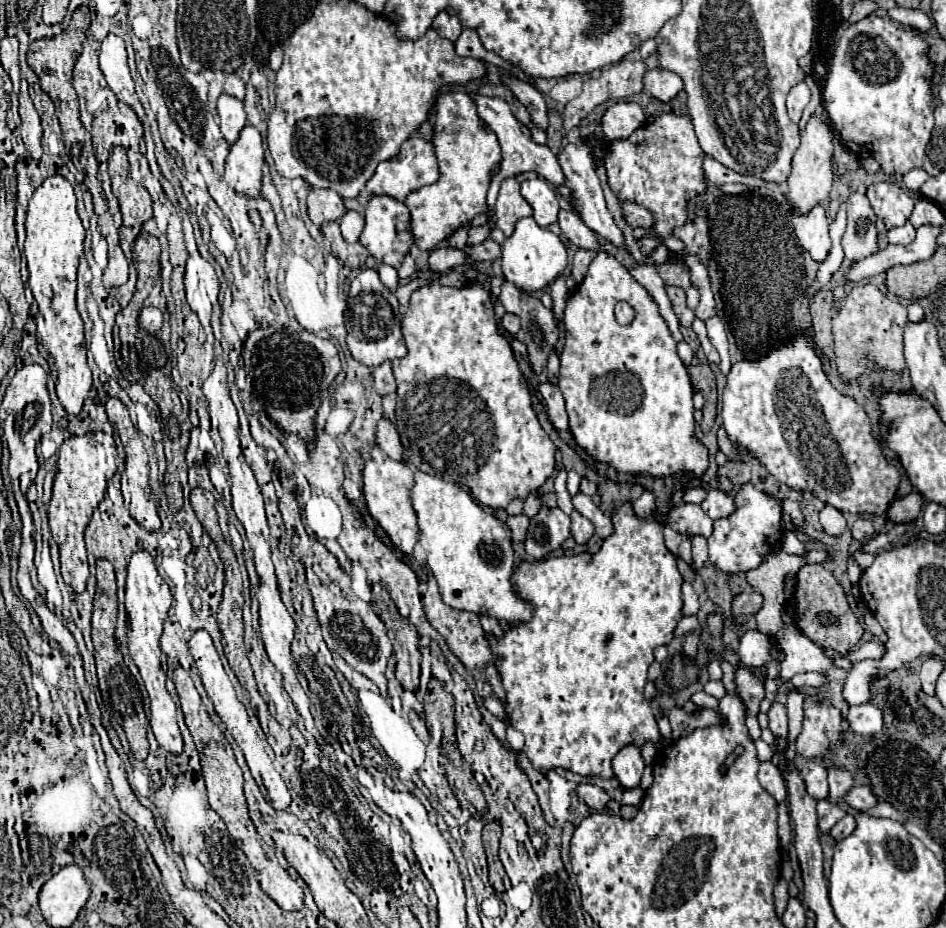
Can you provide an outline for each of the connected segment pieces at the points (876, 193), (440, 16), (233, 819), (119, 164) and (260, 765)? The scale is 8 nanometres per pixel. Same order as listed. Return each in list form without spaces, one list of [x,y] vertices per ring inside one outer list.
[[[890,182],[868,186],[868,200],[876,216],[884,220],[886,228],[902,226],[914,210],[914,200],[910,198],[910,194],[904,192],[898,184]]]
[[[438,12],[436,18],[432,20],[432,28],[442,36],[442,38],[448,38],[452,42],[456,42],[456,38],[460,36],[462,32],[462,24],[460,24],[460,18],[458,16],[452,16],[448,12]]]
[[[182,668],[174,670],[174,684],[176,684],[176,692],[180,698],[180,708],[184,712],[184,720],[186,726],[196,742],[196,748],[200,752],[200,764],[202,764],[202,772],[204,772],[204,782],[206,782],[206,790],[208,790],[208,800],[210,806],[218,812],[218,816],[226,822],[230,836],[234,838],[236,846],[248,856],[252,868],[256,870],[256,878],[262,886],[262,890],[284,910],[296,912],[304,906],[304,890],[292,880],[292,876],[280,866],[280,862],[274,856],[274,850],[260,838],[260,834],[256,832],[250,816],[248,816],[248,806],[246,806],[246,798],[244,798],[244,778],[242,778],[242,770],[236,764],[236,758],[232,754],[232,746],[228,744],[226,736],[222,734],[222,730],[210,720],[206,706],[202,704],[200,694],[194,688],[194,682],[190,678],[188,672],[184,672]]]
[[[114,146],[110,150],[108,174],[112,192],[120,202],[124,226],[140,228],[146,220],[152,218],[152,198],[144,186],[132,180],[128,170],[128,156],[122,146]]]
[[[198,630],[198,632],[192,634],[192,638],[190,638],[190,652],[192,652],[194,662],[196,662],[196,666],[198,666],[198,672],[200,672],[202,684],[204,684],[204,688],[206,688],[206,692],[208,692],[208,698],[212,700],[216,714],[220,716],[220,720],[224,722],[224,726],[232,732],[236,744],[238,744],[240,750],[244,752],[246,764],[248,764],[248,768],[250,768],[250,772],[252,772],[256,784],[260,786],[260,792],[264,794],[264,798],[266,798],[276,810],[288,808],[290,802],[292,802],[292,798],[290,798],[290,792],[288,792],[284,780],[280,778],[280,774],[278,774],[278,772],[274,770],[274,766],[272,766],[272,760],[270,760],[270,756],[268,756],[267,752],[270,745],[266,735],[261,729],[256,711],[255,714],[248,716],[244,704],[236,698],[234,686],[230,684],[230,678],[228,678],[228,674],[226,674],[226,670],[224,670],[224,666],[222,666],[222,660],[220,660],[220,656],[218,656],[216,648],[214,648],[212,638],[208,636],[206,630]]]

